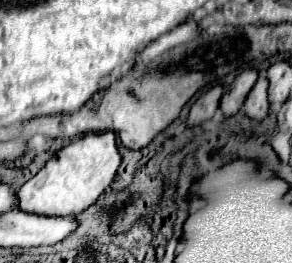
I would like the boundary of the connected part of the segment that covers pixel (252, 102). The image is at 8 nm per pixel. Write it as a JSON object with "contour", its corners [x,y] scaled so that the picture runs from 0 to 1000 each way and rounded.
{"contour":[[[890,285],[877,323],[863,331],[856,361],[842,369],[836,430],[856,452],[904,452],[918,437],[918,407],[925,407],[925,384],[918,384],[918,300],[911,300],[911,285]]]}

